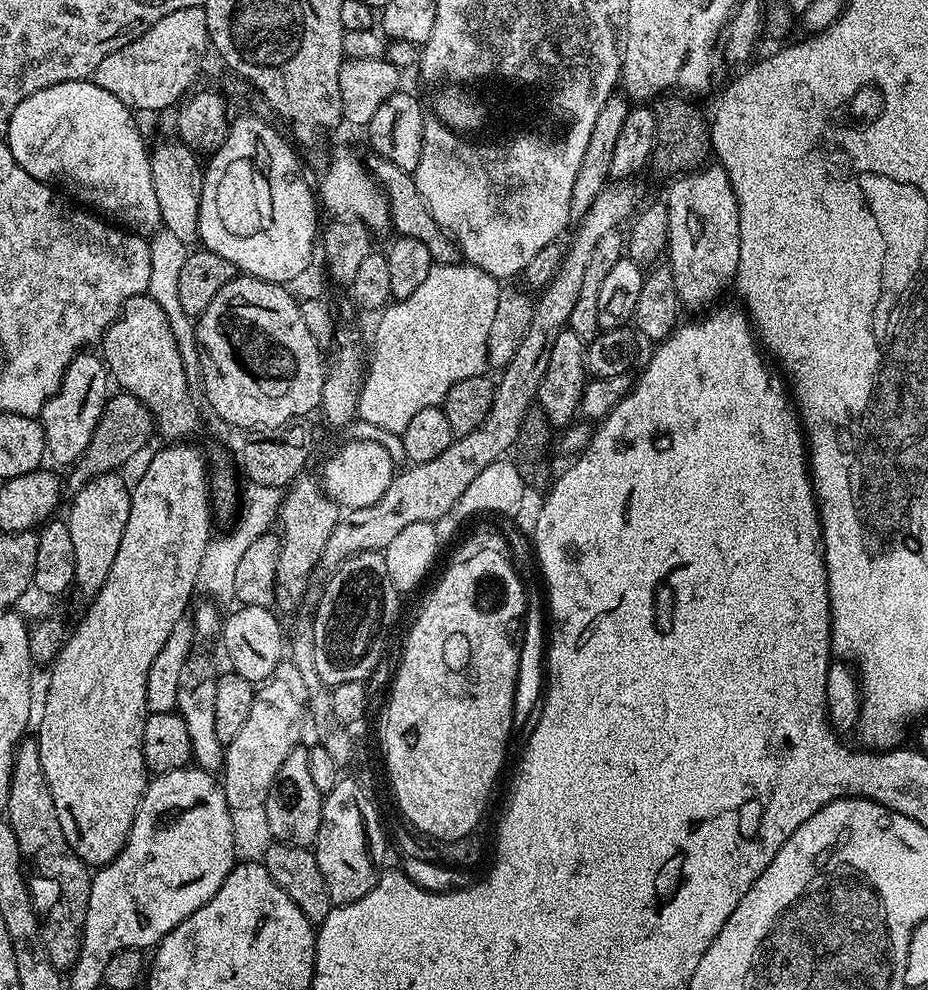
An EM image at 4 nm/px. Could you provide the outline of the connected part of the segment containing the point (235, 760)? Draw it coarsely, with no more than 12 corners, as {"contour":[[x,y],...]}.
{"contour":[[273,678],[256,688],[224,749],[233,812],[264,807],[301,743],[301,693]]}

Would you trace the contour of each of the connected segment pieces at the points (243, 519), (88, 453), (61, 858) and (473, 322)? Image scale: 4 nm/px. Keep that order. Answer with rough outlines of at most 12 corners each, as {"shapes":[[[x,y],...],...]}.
{"shapes":[[[249,487],[225,536],[209,540],[196,586],[236,600],[234,570],[269,531],[281,489]],[[109,395],[90,446],[67,469],[74,494],[128,464],[154,436],[152,411]],[[16,747],[6,819],[36,876],[46,954],[71,969],[93,873],[74,854],[42,770]],[[433,263],[379,313],[357,417],[402,433],[489,367],[501,281]]]}

